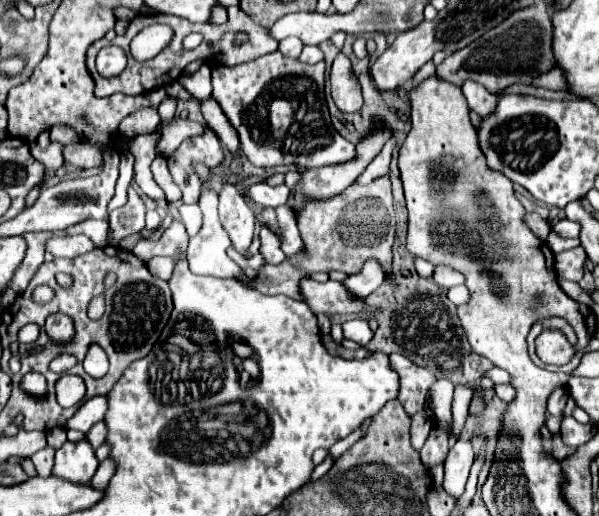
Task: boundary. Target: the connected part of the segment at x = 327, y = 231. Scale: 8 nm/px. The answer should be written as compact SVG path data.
M380 176L366 186L352 184L342 194L330 200L312 200L304 204L298 212L298 230L304 240L304 252L288 256L282 264L258 270L256 290L262 294L286 294L294 300L302 300L300 294L300 280L308 278L312 272L330 272L342 270L346 274L356 274L362 270L368 258L376 258L386 272L390 272L392 264L392 242L396 232L396 218L392 206L392 190L390 178Z

